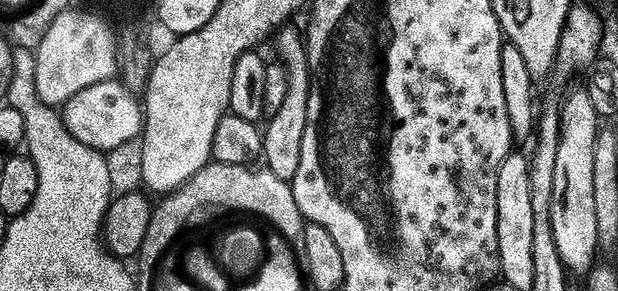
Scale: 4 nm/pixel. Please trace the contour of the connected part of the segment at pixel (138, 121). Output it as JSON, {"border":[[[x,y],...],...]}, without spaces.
{"border":[[[113,79],[102,83],[94,84],[82,92],[76,94],[70,102],[62,109],[61,119],[64,122],[64,128],[74,138],[77,138],[83,145],[90,146],[96,151],[108,154],[110,150],[116,150],[128,145],[130,142],[136,141],[143,135],[145,113],[143,111],[143,103],[136,95],[120,80]]]}

